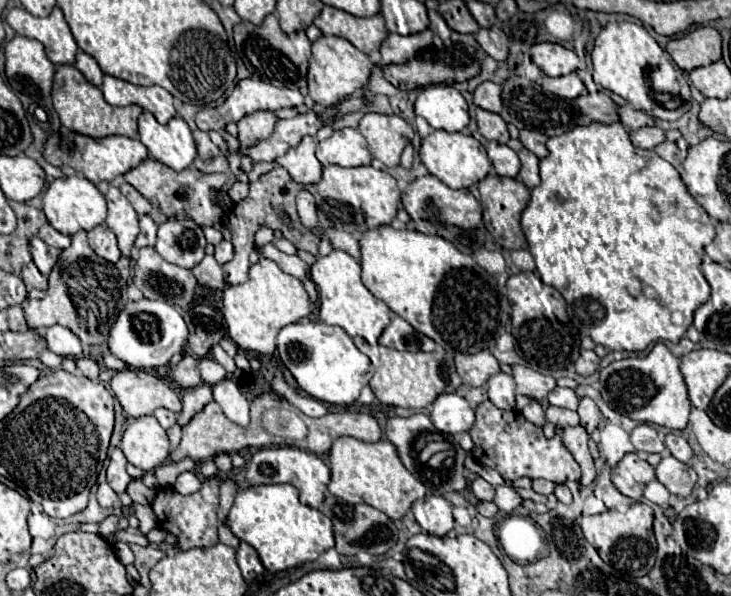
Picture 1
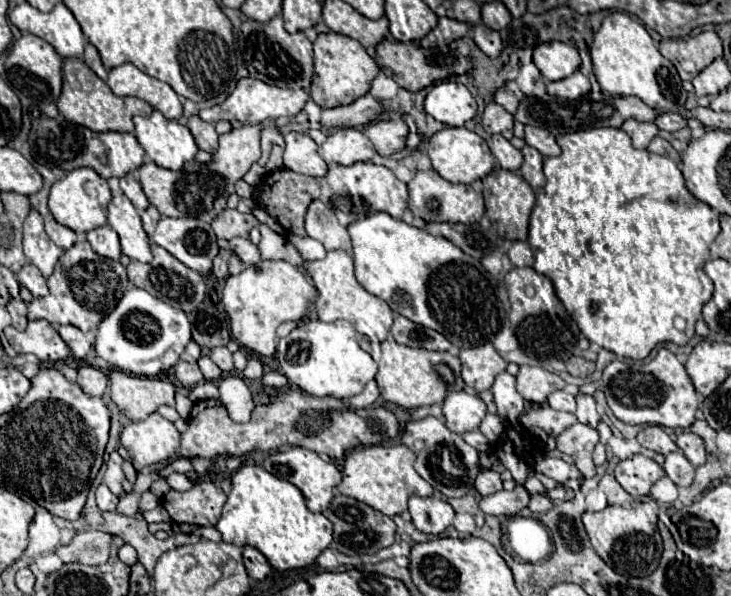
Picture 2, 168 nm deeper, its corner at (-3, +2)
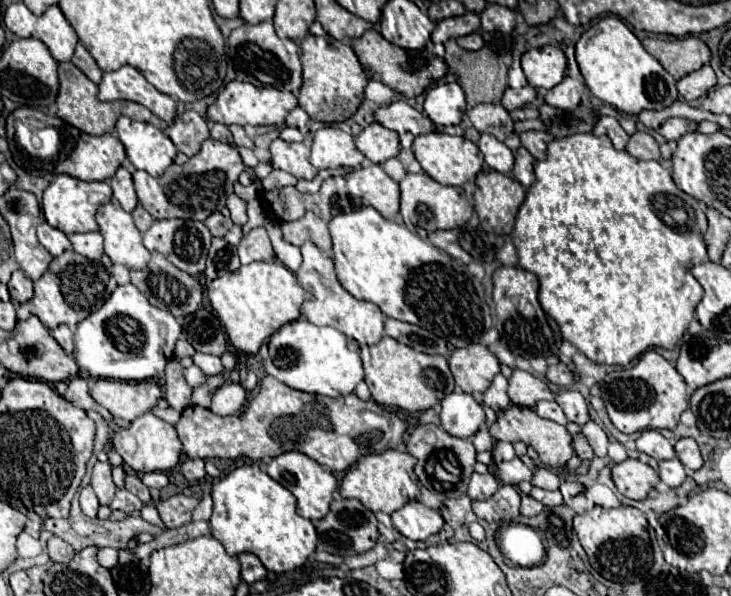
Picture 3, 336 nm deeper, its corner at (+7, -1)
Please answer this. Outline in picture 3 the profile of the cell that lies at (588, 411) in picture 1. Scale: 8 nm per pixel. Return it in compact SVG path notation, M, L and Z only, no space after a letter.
M560 391L556 395L556 403L562 407L568 421L578 423L578 425L584 425L584 423L590 421L588 405L586 405L584 397L578 391Z

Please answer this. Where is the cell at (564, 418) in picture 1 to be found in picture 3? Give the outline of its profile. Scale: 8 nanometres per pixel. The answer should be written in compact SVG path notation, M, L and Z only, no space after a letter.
M512 405L510 409L500 411L496 423L490 427L490 435L496 441L510 441L510 443L522 441L522 443L534 447L536 453L538 453L538 457L540 457L540 461L544 465L548 465L548 467L562 467L574 455L572 435L568 433L568 429L562 427L562 425L558 425L558 423L554 423L554 421L538 417L536 411L532 411L528 407L516 407L516 405Z

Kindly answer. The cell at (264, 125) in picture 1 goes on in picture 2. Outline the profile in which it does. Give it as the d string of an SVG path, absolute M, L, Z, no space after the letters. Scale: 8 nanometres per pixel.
M244 124L242 128L234 128L232 132L224 134L220 138L220 146L218 146L218 152L222 152L222 164L218 164L216 162L218 156L214 156L214 160L210 164L206 164L208 172L202 172L202 164L198 164L198 162L188 162L188 164L184 164L182 170L174 172L174 170L164 170L148 160L136 170L138 182L142 184L142 190L144 190L146 198L150 200L150 204L162 216L198 218L198 220L204 220L210 224L214 218L218 218L218 214L216 214L218 204L222 204L222 212L224 212L226 198L234 192L236 180L240 180L248 172L248 168L254 162L258 162L260 132L262 132L262 124Z

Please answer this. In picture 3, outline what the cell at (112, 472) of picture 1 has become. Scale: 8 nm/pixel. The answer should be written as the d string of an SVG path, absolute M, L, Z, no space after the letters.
M96 463L94 471L92 471L90 485L96 491L100 505L110 505L116 489L118 489L112 481L112 465L110 463Z

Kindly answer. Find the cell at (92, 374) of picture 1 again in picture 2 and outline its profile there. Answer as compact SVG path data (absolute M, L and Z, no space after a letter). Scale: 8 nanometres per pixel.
M78 366L78 384L90 396L102 396L106 390L106 374L94 366Z

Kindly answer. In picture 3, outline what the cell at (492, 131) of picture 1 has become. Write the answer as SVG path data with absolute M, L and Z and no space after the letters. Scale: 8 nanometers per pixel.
M476 105L468 111L468 119L472 121L474 129L480 133L490 133L498 141L504 141L514 131L514 121L502 105Z

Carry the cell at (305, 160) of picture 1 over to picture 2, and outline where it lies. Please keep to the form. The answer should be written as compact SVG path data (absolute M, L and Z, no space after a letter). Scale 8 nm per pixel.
M288 132L284 134L286 148L284 148L284 166L298 174L308 176L324 176L328 172L326 162L318 154L316 142L302 132Z

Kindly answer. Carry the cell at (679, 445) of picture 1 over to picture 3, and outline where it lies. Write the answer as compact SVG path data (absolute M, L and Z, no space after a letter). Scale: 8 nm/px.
M690 437L678 439L674 449L676 449L676 455L678 455L678 459L682 461L684 467L696 471L696 469L700 469L704 465L702 455L700 455L700 447L698 447L698 443L694 439L690 439Z

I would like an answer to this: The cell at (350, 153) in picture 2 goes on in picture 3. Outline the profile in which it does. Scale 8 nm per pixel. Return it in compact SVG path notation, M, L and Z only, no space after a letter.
M336 125L322 127L316 131L312 141L312 157L310 163L316 169L340 169L340 167L360 167L364 163L364 155L358 151L354 137L344 133Z

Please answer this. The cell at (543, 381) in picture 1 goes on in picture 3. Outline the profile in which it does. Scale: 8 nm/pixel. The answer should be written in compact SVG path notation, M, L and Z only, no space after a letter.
M516 369L510 377L510 387L508 387L508 397L514 405L520 407L530 407L534 409L534 405L542 399L552 401L554 393L548 389L548 385L540 379L536 379L534 375Z

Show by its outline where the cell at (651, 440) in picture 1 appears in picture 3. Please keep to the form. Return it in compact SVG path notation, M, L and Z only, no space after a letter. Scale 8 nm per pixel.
M642 431L642 435L636 439L636 449L642 453L648 453L650 457L662 461L662 459L674 459L676 451L672 443L660 433L660 431Z

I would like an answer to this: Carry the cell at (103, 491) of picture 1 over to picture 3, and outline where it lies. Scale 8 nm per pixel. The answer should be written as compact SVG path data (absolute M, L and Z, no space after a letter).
M88 485L80 491L80 509L84 511L84 515L88 517L96 517L96 511L98 511L98 499L94 495L94 489Z

